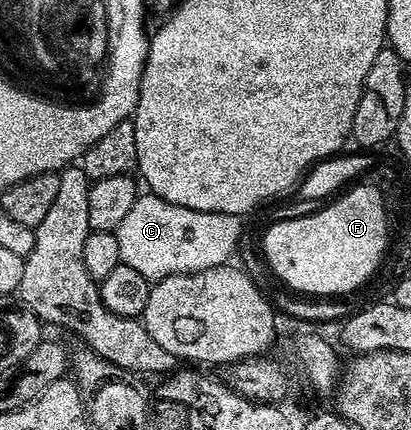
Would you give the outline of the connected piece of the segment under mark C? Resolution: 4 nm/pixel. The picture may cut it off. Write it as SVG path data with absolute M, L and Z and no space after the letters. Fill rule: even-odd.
M140 194L114 233L120 261L154 282L228 263L231 255L236 255L239 240L245 235L243 222L233 214L189 210L185 206L173 206L173 202L165 202L160 196Z

